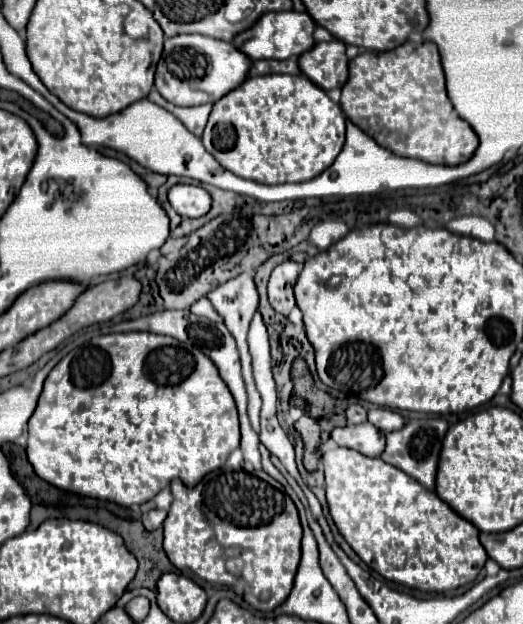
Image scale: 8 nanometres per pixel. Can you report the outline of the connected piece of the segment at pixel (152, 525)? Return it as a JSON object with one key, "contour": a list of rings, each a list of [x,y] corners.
{"contour":[[[150,510],[150,512],[146,514],[146,518],[144,518],[144,528],[146,528],[148,532],[160,528],[162,522],[164,522],[164,518],[166,518],[166,512],[164,512],[164,510]]]}

